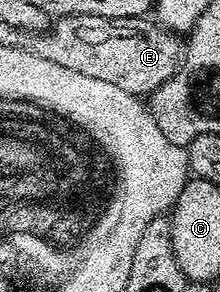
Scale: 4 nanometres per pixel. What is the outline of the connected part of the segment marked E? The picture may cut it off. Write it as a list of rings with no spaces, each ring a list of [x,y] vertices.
[[[61,16],[38,40],[39,55],[57,62],[57,66],[89,74],[89,78],[101,78],[101,82],[121,86],[121,90],[140,98],[156,92],[181,63],[180,37],[159,27],[154,19],[141,16],[116,20],[104,16]]]

